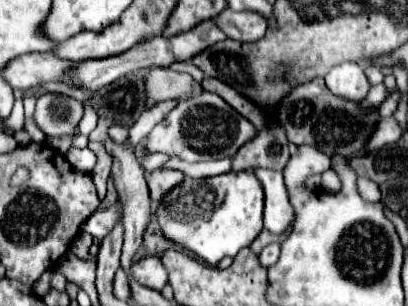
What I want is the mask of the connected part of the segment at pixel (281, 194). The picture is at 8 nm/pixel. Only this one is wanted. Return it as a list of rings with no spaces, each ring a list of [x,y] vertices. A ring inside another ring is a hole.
[[[255,169],[255,175],[265,189],[265,227],[279,235],[293,219],[293,207],[289,203],[283,173],[271,169]]]

